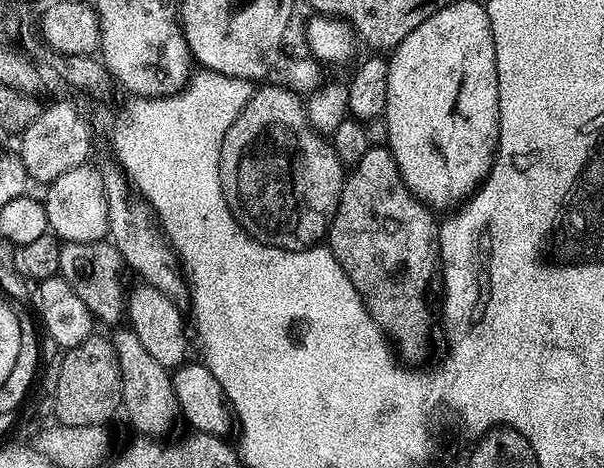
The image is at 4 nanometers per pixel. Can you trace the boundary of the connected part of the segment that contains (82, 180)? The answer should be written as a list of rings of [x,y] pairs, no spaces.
[[[91,166],[69,169],[69,173],[61,173],[61,177],[57,177],[46,188],[47,199],[42,200],[42,205],[47,214],[47,225],[50,234],[58,237],[63,243],[108,238],[109,205],[105,201],[103,171]]]

